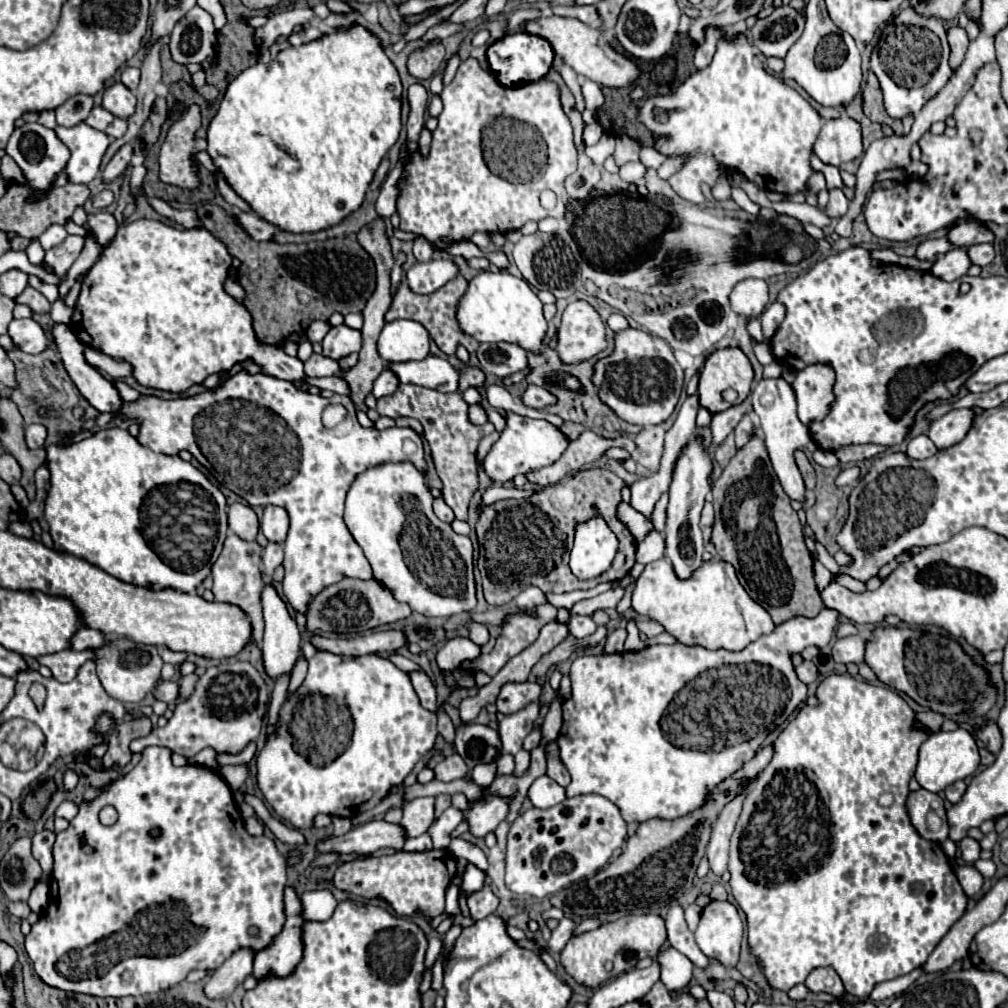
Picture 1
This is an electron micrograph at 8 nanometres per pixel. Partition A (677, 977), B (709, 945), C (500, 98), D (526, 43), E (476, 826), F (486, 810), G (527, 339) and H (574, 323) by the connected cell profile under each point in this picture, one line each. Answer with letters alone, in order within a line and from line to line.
A
B
C
D
E F
G
H

